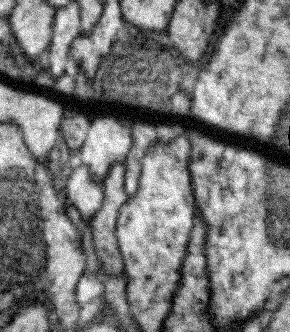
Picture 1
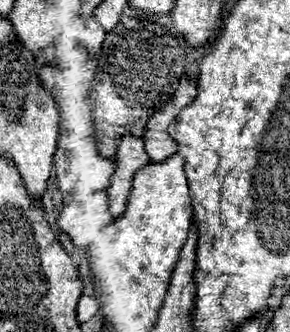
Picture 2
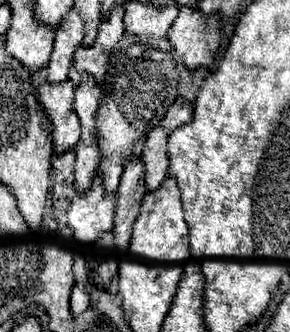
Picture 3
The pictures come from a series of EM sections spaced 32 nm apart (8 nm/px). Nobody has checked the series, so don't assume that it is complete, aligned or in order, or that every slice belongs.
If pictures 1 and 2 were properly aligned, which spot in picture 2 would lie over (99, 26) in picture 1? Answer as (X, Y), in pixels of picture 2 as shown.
(103, 3)

